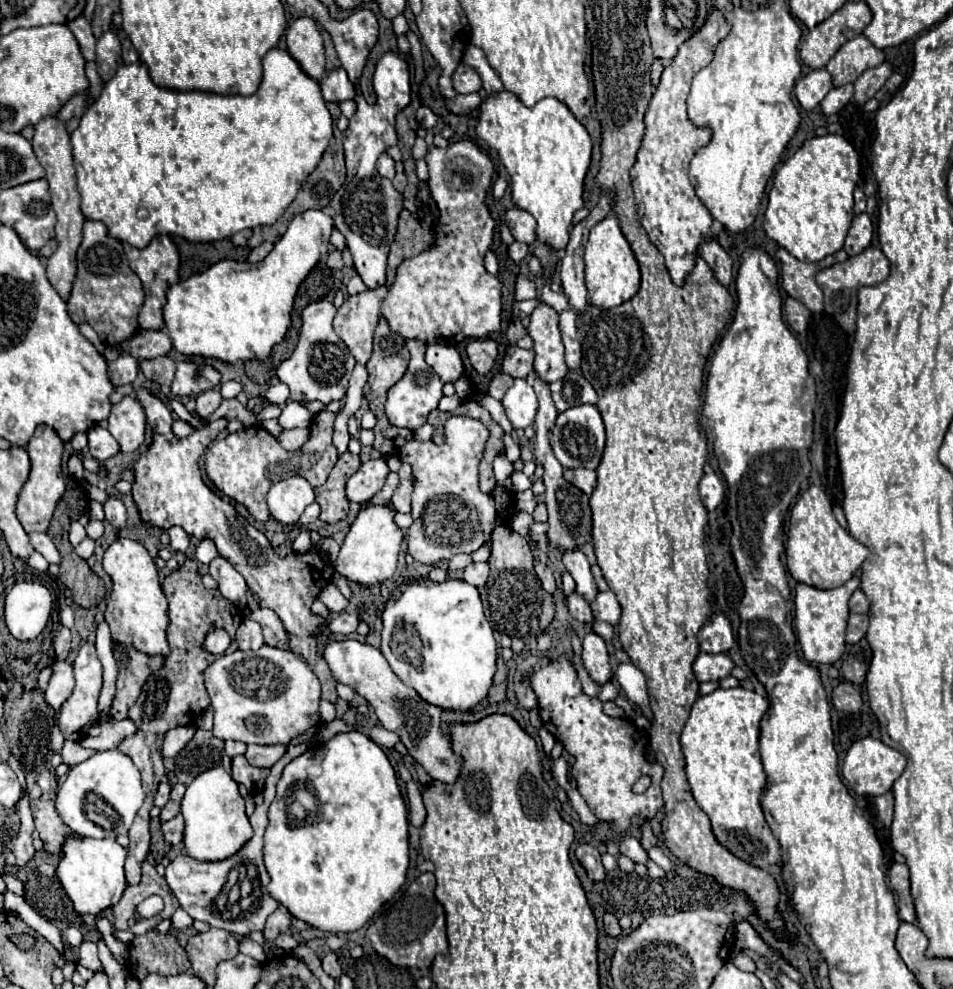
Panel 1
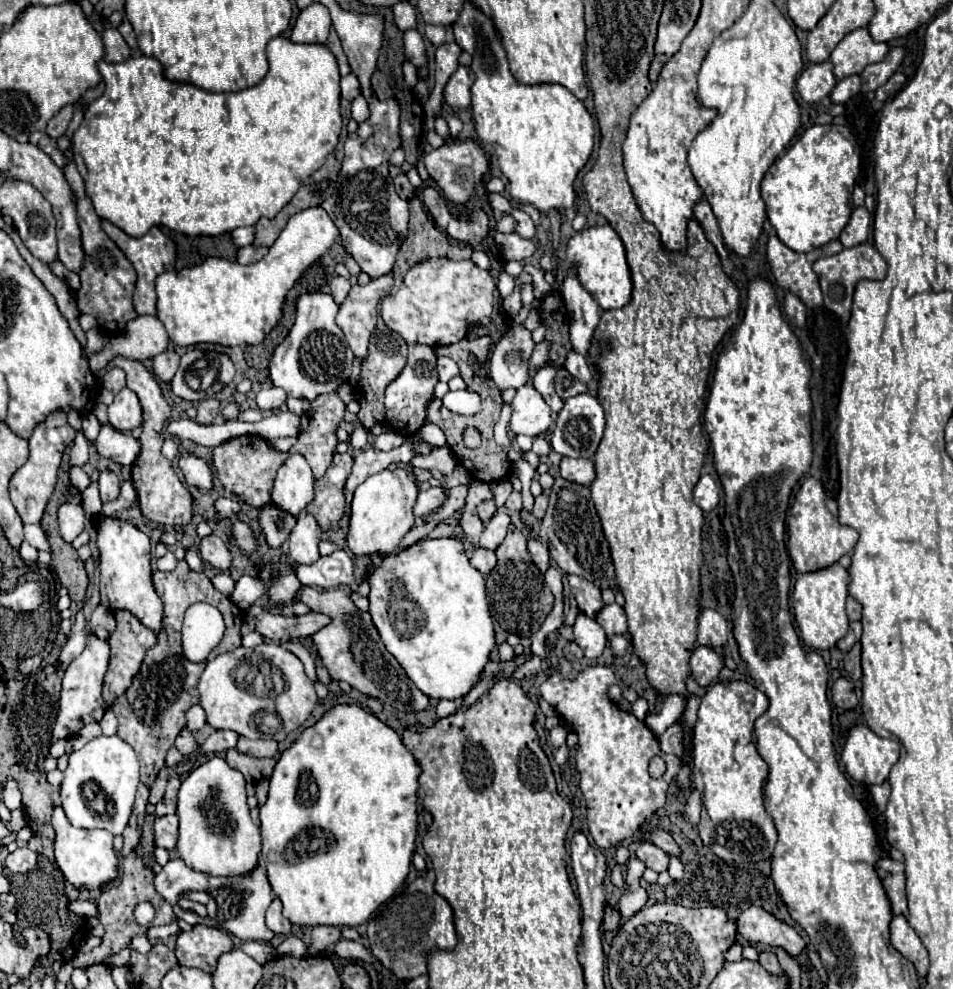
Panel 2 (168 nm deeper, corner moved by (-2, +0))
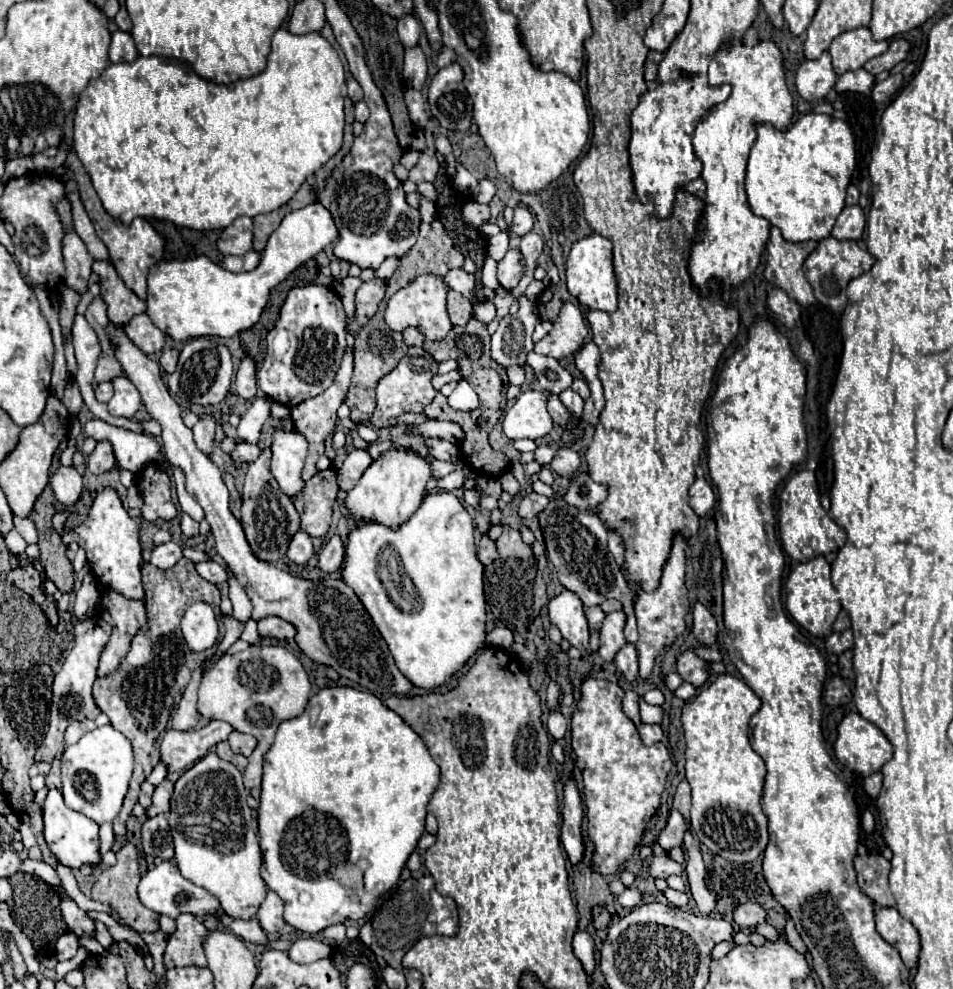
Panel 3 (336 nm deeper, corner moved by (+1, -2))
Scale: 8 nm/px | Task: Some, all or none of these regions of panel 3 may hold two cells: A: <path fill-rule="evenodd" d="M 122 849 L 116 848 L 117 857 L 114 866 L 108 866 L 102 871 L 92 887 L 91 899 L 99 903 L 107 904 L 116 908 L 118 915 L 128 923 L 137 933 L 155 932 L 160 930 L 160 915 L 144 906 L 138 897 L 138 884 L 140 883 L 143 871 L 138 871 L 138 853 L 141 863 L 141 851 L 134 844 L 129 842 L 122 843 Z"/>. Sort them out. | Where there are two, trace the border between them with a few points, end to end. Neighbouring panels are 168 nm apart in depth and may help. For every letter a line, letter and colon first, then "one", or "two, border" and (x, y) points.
A: one

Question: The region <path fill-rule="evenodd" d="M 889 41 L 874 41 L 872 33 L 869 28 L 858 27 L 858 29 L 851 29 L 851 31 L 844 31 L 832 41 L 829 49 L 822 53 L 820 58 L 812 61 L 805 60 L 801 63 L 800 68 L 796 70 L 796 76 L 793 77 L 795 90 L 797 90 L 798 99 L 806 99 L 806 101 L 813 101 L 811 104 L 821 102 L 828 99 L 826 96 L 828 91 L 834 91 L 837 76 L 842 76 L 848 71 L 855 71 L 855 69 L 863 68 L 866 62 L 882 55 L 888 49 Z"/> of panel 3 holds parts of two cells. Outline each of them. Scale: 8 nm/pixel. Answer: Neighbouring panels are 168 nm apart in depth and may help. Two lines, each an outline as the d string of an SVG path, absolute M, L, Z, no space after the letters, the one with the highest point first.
M858 27L838 35L827 51L836 76L842 76L848 71L863 68L870 59L885 53L888 46L889 41L874 41L869 28Z
M827 50L820 58L801 63L800 68L796 70L796 76L793 77L798 99L802 97L806 101L813 101L811 104L828 99L826 93L834 91L836 81L836 72Z

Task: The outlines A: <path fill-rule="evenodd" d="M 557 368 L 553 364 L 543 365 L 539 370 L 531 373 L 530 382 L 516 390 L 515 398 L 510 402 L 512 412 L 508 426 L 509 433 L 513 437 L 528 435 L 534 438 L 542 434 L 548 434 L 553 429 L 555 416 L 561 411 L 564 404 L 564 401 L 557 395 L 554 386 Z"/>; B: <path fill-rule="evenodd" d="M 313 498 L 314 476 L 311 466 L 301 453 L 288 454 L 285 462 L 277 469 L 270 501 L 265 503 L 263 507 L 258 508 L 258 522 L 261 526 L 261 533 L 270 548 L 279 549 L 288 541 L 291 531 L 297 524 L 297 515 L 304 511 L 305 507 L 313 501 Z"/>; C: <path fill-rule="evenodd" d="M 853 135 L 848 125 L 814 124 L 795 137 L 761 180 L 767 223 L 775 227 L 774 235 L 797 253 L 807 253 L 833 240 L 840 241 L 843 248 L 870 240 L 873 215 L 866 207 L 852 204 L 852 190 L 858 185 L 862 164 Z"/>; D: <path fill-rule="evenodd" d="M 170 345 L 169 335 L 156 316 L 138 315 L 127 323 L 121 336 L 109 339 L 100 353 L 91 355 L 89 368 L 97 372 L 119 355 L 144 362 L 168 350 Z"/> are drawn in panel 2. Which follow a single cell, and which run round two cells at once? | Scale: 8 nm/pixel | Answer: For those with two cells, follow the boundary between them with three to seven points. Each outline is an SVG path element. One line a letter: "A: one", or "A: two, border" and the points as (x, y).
A: two, border (531, 381), (534, 388), (555, 415)
B: two, border (270, 501), (283, 509), (296, 516)
C: two, border (854, 207), (848, 220), (840, 230), (838, 239)
D: one

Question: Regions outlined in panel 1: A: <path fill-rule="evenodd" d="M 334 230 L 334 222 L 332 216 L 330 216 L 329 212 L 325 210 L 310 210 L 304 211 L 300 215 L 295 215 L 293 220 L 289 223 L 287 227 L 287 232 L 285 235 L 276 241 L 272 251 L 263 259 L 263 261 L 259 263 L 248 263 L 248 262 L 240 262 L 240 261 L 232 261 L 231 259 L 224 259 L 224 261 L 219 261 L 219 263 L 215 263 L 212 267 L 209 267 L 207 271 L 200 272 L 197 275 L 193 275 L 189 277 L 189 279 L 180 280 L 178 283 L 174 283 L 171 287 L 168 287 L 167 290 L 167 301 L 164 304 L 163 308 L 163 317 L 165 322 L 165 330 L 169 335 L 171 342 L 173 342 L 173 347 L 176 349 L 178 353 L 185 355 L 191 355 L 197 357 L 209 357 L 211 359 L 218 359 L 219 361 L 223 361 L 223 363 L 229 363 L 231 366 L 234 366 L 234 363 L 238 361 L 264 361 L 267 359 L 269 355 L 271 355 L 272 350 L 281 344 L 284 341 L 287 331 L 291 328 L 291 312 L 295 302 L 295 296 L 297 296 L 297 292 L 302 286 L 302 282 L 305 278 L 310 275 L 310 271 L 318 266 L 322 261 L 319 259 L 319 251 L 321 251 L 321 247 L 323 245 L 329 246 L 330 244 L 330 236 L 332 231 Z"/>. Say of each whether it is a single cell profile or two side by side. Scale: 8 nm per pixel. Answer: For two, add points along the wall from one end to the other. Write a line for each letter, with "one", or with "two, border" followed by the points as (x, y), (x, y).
A: one

